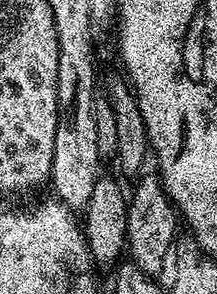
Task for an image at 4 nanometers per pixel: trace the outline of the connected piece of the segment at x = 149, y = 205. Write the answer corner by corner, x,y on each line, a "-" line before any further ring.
146,172
137,179
134,194
129,195
126,207
126,241
128,243
128,254
134,265
142,269
145,274
158,276
162,265
167,265
168,255
176,241
179,233
180,215
174,209
166,189
162,187
162,179
157,173

